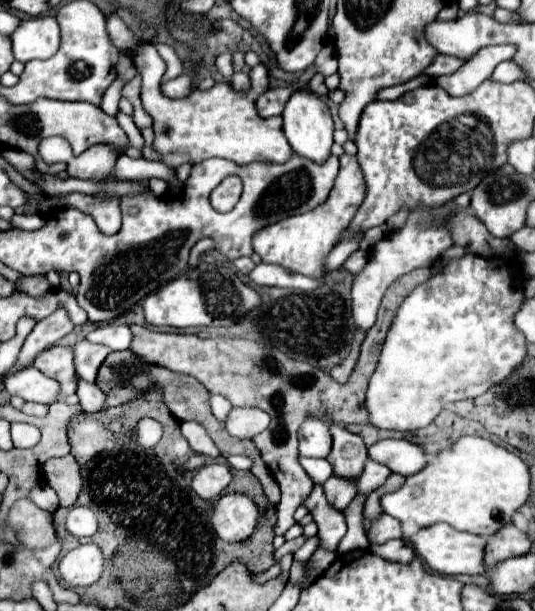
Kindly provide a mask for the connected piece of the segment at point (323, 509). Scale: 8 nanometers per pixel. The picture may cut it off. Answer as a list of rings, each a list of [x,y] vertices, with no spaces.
[[[314,487],[310,497],[304,501],[304,507],[312,513],[314,523],[318,525],[318,539],[320,539],[318,547],[336,553],[342,537],[346,535],[344,515],[328,505],[322,487]]]

